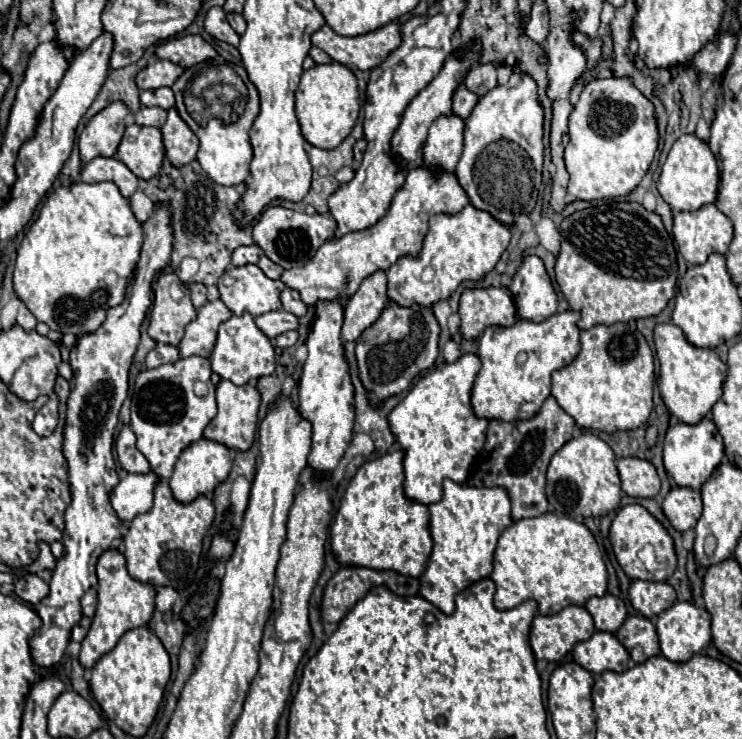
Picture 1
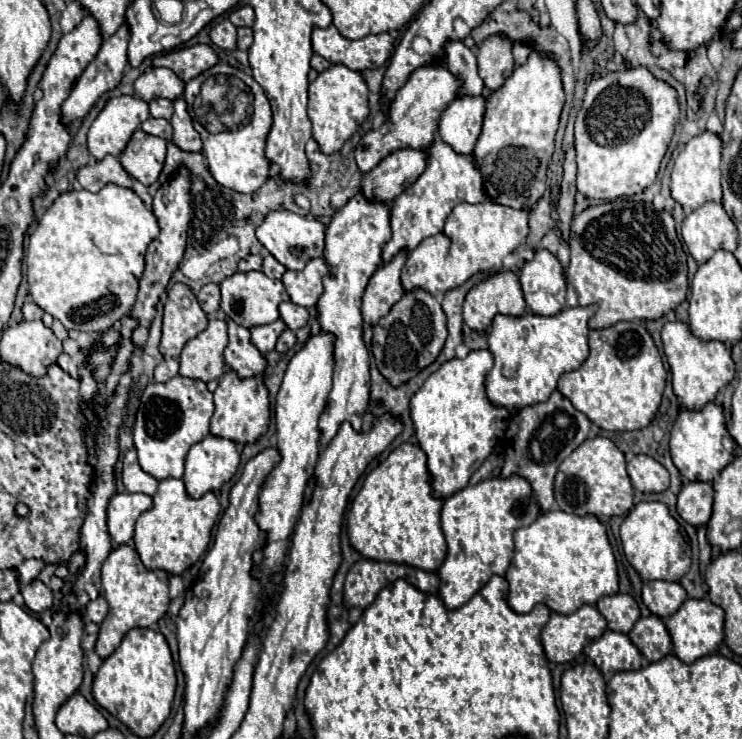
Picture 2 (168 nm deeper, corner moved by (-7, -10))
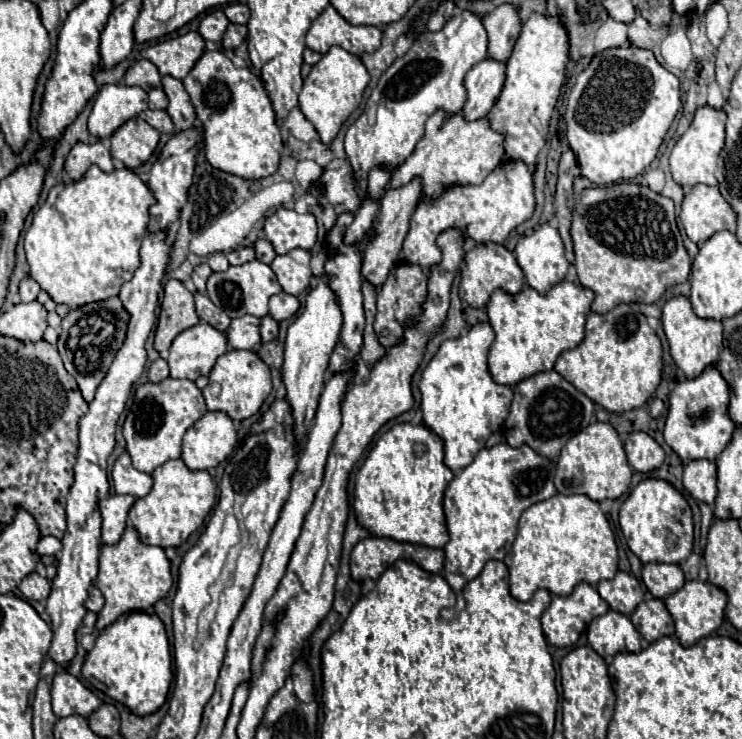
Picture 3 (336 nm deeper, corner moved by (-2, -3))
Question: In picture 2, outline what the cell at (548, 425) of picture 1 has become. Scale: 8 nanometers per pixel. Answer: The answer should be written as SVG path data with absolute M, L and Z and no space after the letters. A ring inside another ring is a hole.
M555 390L545 402L521 408L511 416L505 432L505 466L501 476L523 476L533 486L541 512L549 512L553 504L553 480L557 468L587 438L589 428L591 420L583 412L575 410L571 400L563 398L559 390Z

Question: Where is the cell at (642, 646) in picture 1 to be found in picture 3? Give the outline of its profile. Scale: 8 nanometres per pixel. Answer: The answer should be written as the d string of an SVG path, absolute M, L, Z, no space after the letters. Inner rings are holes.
M662 599L642 601L630 615L630 621L648 643L654 643L666 635L674 635L674 621L666 611Z

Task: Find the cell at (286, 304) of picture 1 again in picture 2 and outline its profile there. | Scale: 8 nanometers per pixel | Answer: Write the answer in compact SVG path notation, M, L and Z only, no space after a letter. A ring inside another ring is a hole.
M281 302L279 314L281 314L281 320L287 324L287 328L291 328L291 330L303 328L309 320L309 312L303 306L297 306L293 302Z

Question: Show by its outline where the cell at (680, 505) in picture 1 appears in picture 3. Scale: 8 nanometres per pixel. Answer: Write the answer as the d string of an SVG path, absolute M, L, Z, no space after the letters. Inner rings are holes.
M706 459L684 465L682 485L696 503L714 503L716 497L716 465Z

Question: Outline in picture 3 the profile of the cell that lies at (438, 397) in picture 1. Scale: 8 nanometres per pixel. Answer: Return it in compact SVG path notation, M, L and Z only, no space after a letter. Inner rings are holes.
M478 323L458 339L440 345L418 383L422 423L444 443L444 465L450 471L462 471L486 445L492 431L500 431L512 403L512 387L498 385L488 373L486 355L494 341L488 323Z

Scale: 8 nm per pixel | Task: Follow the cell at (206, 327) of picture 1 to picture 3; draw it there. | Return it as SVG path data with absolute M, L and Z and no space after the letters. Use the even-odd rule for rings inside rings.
M198 323L182 331L170 347L170 377L192 379L208 375L220 355L228 351L228 339L224 333L208 323Z

